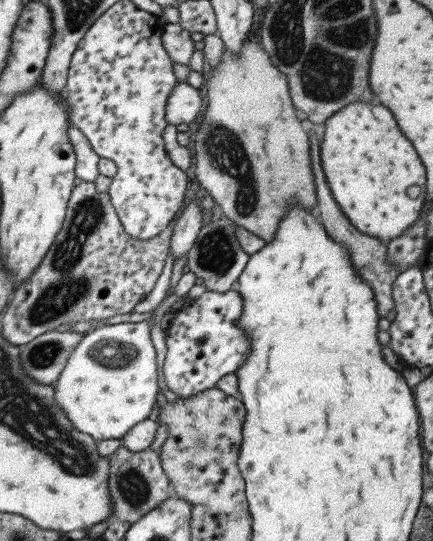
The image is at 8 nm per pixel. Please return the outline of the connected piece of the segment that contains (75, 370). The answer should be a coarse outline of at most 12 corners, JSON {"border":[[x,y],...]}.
{"border":[[147,319],[100,326],[52,384],[74,429],[119,440],[159,392]]}

